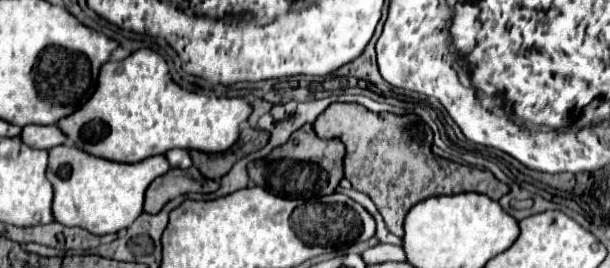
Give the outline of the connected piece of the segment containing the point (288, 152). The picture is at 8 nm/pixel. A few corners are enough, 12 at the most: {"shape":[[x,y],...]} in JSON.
{"shape":[[303,125],[265,159],[255,185],[287,199],[331,195],[345,145]]}

